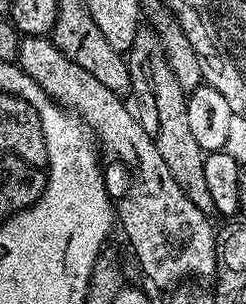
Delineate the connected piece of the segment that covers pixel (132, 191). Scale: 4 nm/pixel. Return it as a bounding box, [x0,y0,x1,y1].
[16,35,218,287]

